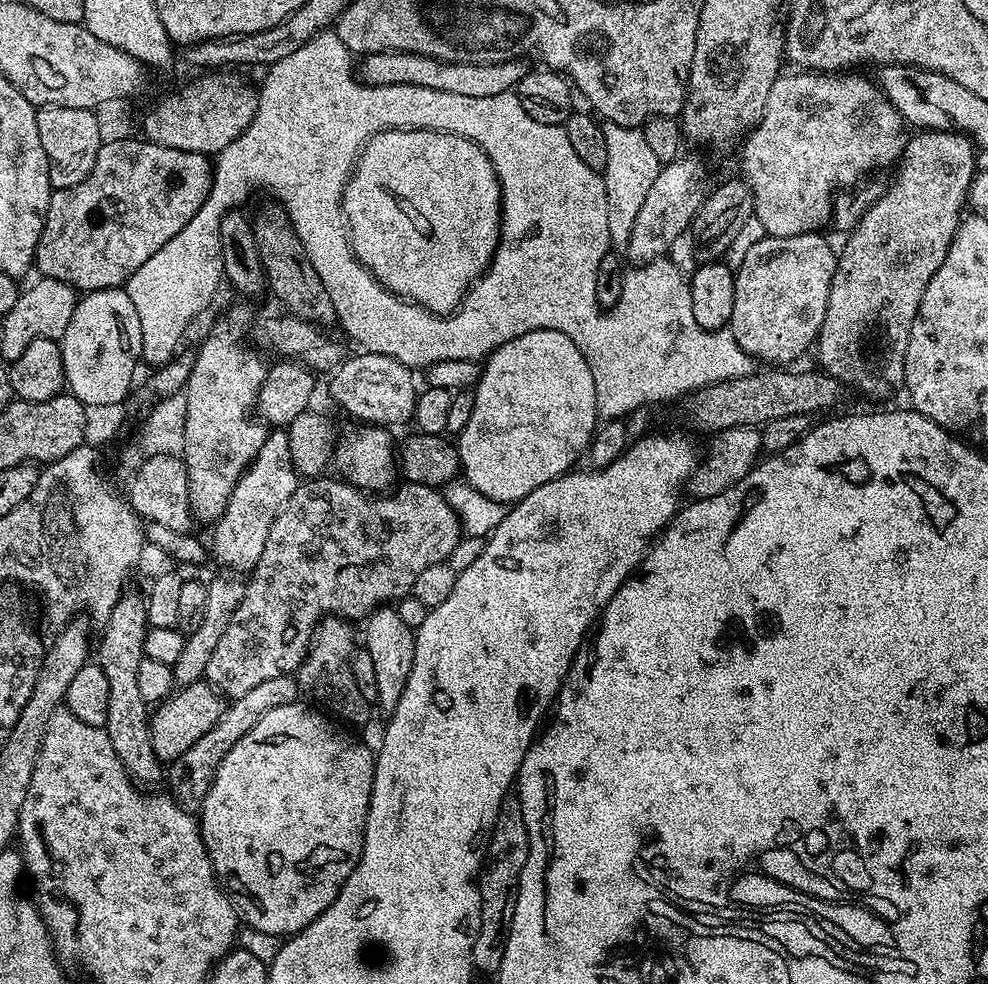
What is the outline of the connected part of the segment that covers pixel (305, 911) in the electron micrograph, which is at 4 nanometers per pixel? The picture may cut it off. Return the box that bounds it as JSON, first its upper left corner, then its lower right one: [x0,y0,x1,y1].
[198,703,376,938]

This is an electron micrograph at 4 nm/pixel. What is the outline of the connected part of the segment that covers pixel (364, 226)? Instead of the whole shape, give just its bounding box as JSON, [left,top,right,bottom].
[344,128,500,314]

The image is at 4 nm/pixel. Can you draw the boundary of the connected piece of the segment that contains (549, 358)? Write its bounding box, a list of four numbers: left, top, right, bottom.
[458,330,598,506]

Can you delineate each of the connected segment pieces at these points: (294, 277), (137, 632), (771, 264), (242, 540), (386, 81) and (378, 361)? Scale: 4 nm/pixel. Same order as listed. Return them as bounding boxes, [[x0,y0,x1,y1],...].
[[251,202,337,326],[98,594,162,785],[730,231,838,366],[210,431,298,569],[358,52,526,98],[328,351,418,426]]

